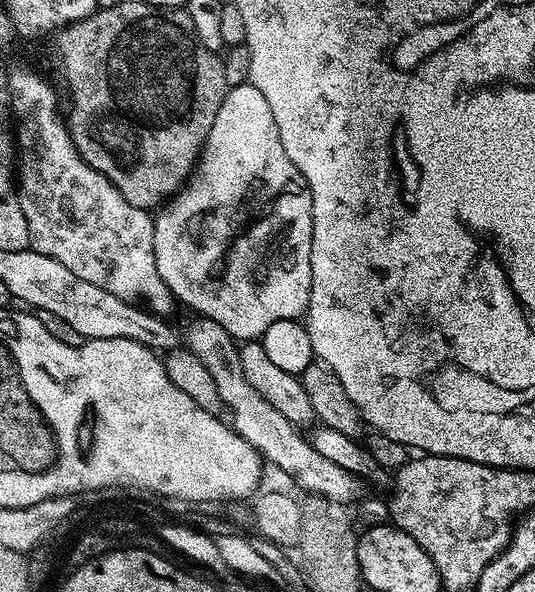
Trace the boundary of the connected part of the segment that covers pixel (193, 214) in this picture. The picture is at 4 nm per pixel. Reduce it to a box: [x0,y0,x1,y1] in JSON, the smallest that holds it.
[154,81,312,341]

